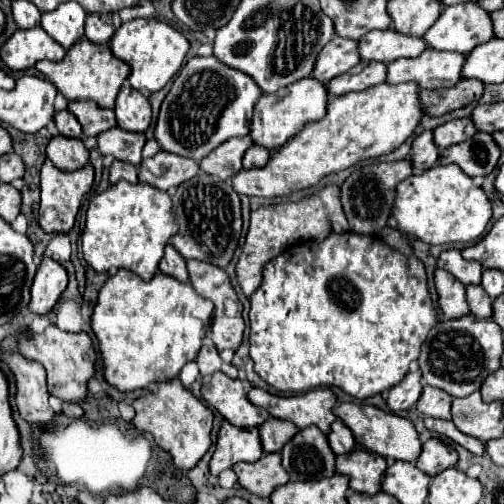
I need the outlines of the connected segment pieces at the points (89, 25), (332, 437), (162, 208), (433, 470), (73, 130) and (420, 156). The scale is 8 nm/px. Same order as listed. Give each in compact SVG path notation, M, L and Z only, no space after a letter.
M91 13L87 17L87 23L85 23L85 37L93 43L105 43L111 39L111 35L115 33L115 25L109 25L105 21L105 15L99 15L99 13Z
M339 419L331 425L331 433L327 435L327 439L329 439L329 445L335 451L335 455L343 455L343 453L355 449L355 439L353 439L349 427L345 427Z
M147 183L111 185L107 191L95 195L87 209L85 229L81 235L81 251L87 265L95 271L127 269L149 281L157 273L163 249L177 233L177 221L171 211L171 197Z
M429 439L423 443L423 451L417 459L417 467L427 475L437 475L443 469L453 467L457 461L455 451L447 445L443 445L439 439Z
M67 109L55 113L55 125L57 125L59 133L65 135L65 137L71 137L71 139L81 139L83 137L83 131L81 131L79 121Z
M423 131L411 145L411 163L415 173L427 171L439 159L437 145L433 143L433 131Z

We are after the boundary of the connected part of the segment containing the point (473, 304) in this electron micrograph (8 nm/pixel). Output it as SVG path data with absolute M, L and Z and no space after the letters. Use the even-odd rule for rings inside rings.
M481 285L467 287L467 303L469 303L471 315L475 315L477 319L489 319L493 315L491 297L483 291Z

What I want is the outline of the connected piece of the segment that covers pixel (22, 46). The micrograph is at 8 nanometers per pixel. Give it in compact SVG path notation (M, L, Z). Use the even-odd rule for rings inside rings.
M41 27L19 29L1 47L1 61L13 71L29 69L41 59L59 61L63 55L65 49L59 47L59 43L55 43Z

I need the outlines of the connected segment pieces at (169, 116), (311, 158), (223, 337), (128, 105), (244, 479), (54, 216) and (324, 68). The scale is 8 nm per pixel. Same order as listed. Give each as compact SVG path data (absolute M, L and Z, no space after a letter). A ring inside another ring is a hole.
M193 57L183 65L161 103L155 139L167 153L201 161L223 141L249 133L253 105L259 97L261 89L249 75L223 65L217 57Z
M415 83L401 85L375 85L361 93L329 99L327 115L321 121L307 123L295 139L289 139L279 151L271 155L271 161L261 169L241 169L231 187L239 195L247 197L287 197L295 191L317 185L325 175L345 171L359 161L375 159L395 151L419 125L423 117Z
M195 259L187 261L187 269L189 269L189 281L195 287L195 291L199 295L203 295L205 299L213 301L213 305L215 305L213 321L211 321L211 331L209 331L207 337L213 341L213 345L217 347L217 351L223 351L223 349L235 351L241 345L241 341L243 341L245 323L243 323L243 317L241 317L243 305L239 303L239 299L237 299L237 295L235 295L235 291L231 287L231 281L229 281L227 273L221 267L215 267L215 265L203 263L203 261L195 261Z
M127 81L123 83L117 101L115 101L115 117L117 125L125 131L143 133L151 123L151 105L147 97L135 91Z
M265 453L255 463L235 463L233 471L239 485L257 497L269 497L271 491L289 481L287 471L281 465L279 453Z
M45 159L41 169L41 203L39 203L39 225L47 233L69 233L75 215L79 211L81 199L85 193L89 193L93 185L93 165L87 163L85 167L77 171L61 171L57 169L49 159Z
M335 35L319 53L319 59L315 61L315 71L311 73L311 77L317 79L319 83L329 83L333 77L343 75L359 61L361 59L357 53L357 43Z

